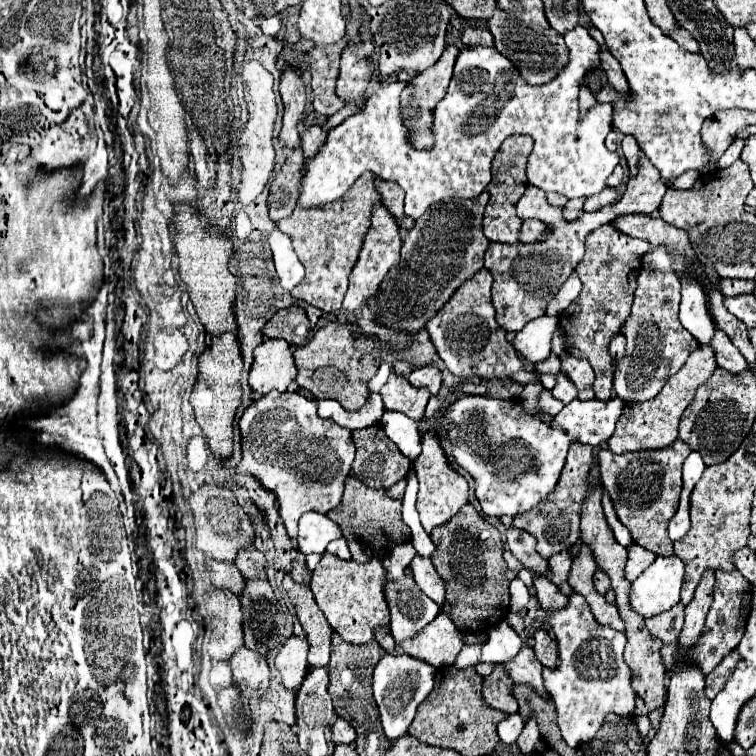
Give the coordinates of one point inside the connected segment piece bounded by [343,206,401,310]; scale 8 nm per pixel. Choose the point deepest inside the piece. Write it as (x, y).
(381, 249)

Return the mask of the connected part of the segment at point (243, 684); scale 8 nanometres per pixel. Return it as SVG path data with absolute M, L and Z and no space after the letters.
M239 648L231 660L233 682L245 698L261 698L269 690L271 672L261 654L255 654L249 648Z

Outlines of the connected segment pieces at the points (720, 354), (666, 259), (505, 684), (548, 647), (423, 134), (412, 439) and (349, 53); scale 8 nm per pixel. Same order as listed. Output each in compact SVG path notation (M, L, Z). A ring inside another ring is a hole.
M717 328L715 336L711 340L711 346L715 348L715 358L721 368L729 370L731 374L741 374L741 372L749 370L747 360L743 358L743 354L739 354L737 346L733 346L733 342L723 334L723 330Z
M659 244L659 246L651 248L651 250L645 254L643 262L645 262L651 270L673 270L673 256L675 256L675 254L673 254L667 246Z
M495 664L491 676L485 678L483 698L487 700L489 706L493 706L497 710L503 710L503 712L509 712L509 714L515 714L519 704L515 702L515 696L511 694L513 684L515 682L511 682L511 676L505 674L503 666Z
M537 630L535 632L533 650L535 650L539 662L545 668L555 668L557 666L557 642L549 636L547 630Z
M449 44L449 46L445 48L445 52L441 54L441 58L439 58L429 70L417 74L417 76L411 80L415 94L405 92L405 94L401 96L401 112L403 112L403 118L405 118L405 122L407 122L411 128L415 128L415 130L419 132L419 134L413 138L413 146L431 148L433 138L431 138L431 134L429 134L429 128L431 128L431 122L433 122L433 108L435 108L435 104L443 98L443 94L447 92L447 84L449 84L449 80L451 80L453 64L455 64L457 56L459 56L459 48L457 48L455 44Z
M385 410L383 418L381 418L381 424L383 424L385 434L399 446L401 452L407 452L407 456L411 460L419 454L421 436L419 436L419 428L417 428L415 420L411 420L403 412Z
M371 41L349 46L341 54L341 72L337 78L337 96L345 102L355 100L363 104L365 90L371 80L371 66L369 56L374 53L375 46Z

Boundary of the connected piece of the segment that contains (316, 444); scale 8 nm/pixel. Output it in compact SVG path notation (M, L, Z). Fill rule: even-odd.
M269 392L255 400L239 420L241 436L243 436L243 460L237 466L239 474L255 476L267 490L271 490L279 500L279 514L287 528L291 540L297 534L297 522L305 512L321 512L337 508L345 490L345 478L351 472L351 462L355 456L355 444L351 438L351 430L341 428L331 420L323 420L317 416L317 400L299 392Z

